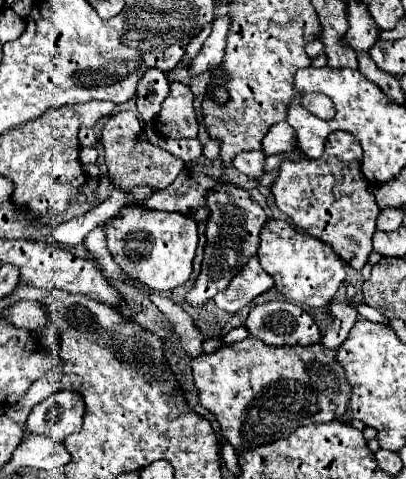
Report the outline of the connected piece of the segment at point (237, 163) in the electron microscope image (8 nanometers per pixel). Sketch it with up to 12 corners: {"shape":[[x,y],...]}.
{"shape":[[242,152],[234,168],[260,180],[264,176],[266,154]]}

